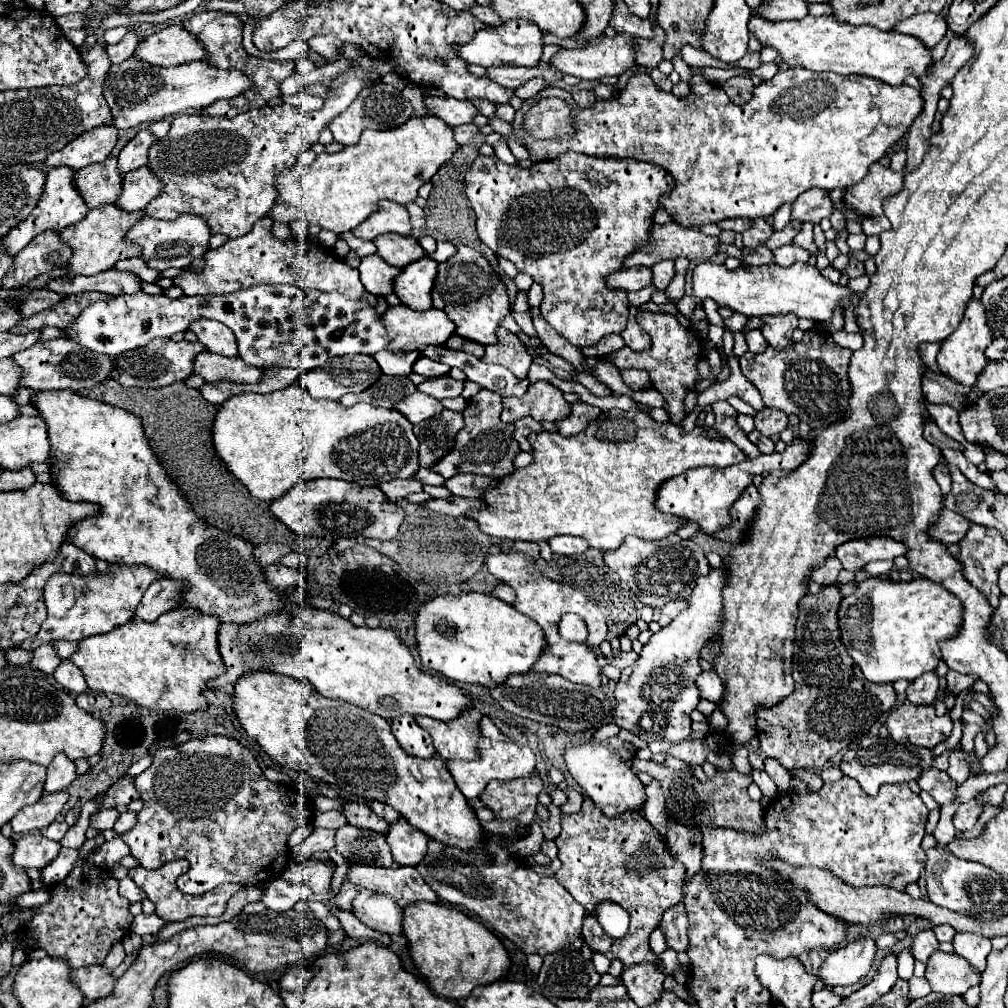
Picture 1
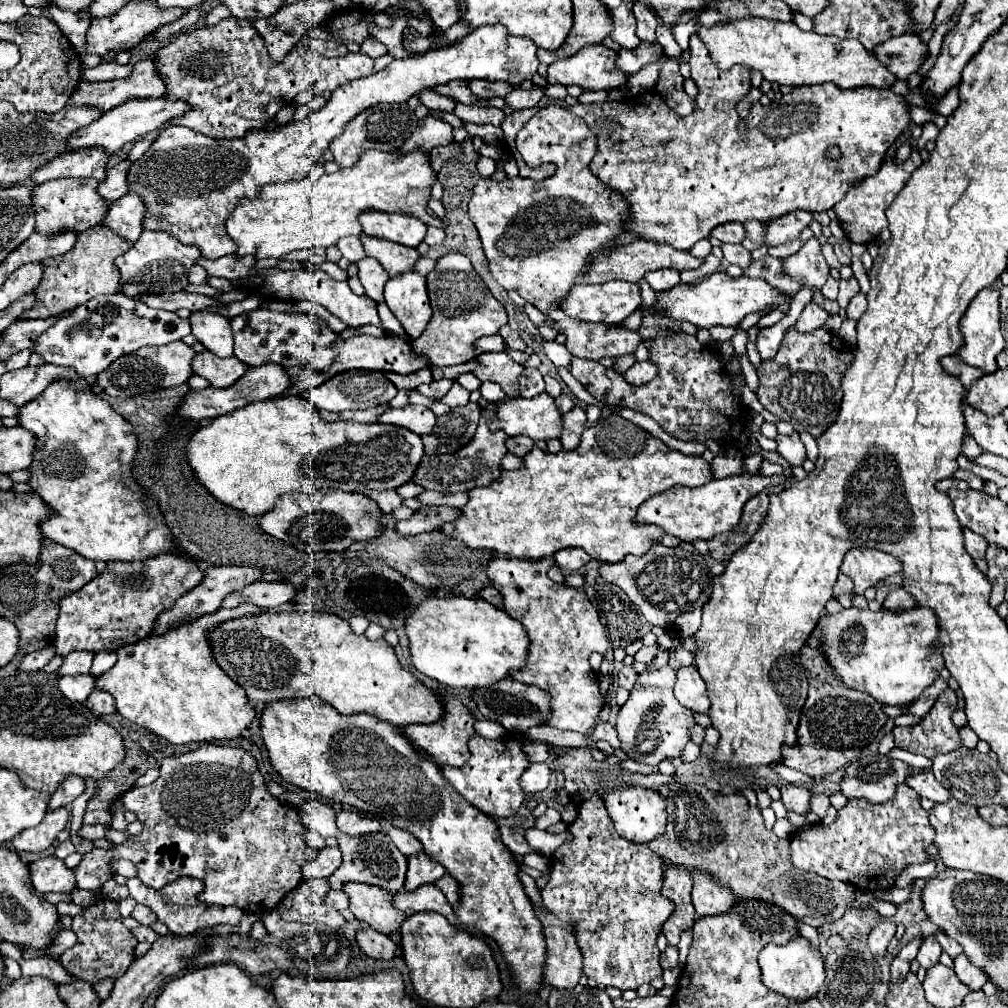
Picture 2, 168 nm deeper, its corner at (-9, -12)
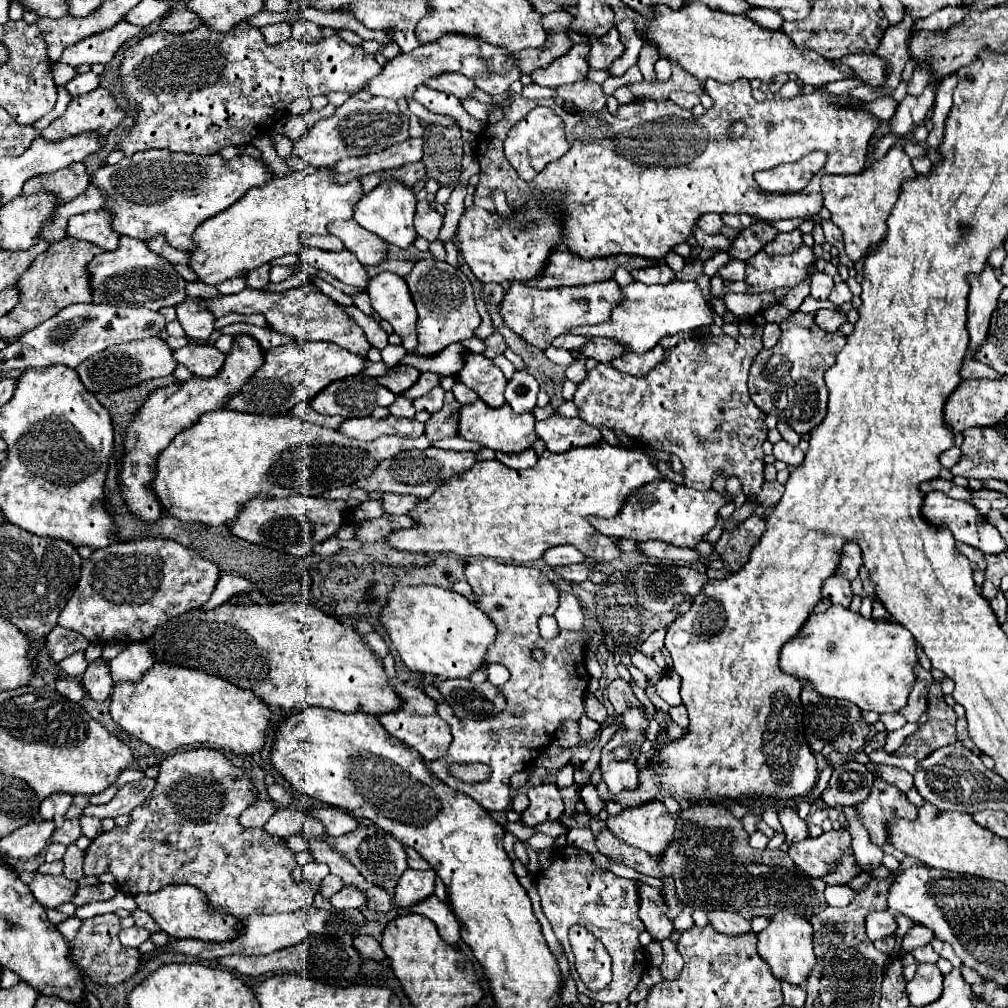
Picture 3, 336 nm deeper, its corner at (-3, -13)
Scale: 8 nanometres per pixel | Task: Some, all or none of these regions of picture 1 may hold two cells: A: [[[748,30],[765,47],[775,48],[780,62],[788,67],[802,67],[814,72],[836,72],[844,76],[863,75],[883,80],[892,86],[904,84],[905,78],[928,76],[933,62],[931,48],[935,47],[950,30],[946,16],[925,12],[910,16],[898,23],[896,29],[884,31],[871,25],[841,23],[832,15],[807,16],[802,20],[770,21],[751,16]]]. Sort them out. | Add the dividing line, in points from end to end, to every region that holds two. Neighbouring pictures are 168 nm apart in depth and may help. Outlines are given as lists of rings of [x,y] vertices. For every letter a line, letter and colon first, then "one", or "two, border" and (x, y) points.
A: two, border (896, 28), (902, 33), (915, 35), (930, 48)

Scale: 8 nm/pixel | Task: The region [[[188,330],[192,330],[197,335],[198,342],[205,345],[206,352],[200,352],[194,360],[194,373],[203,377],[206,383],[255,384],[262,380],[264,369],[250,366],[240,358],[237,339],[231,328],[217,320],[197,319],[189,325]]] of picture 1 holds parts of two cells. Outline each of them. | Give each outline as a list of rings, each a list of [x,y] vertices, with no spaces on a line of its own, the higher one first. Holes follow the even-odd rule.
[[[197,319],[188,330],[197,335],[198,342],[205,345],[208,352],[228,357],[240,355],[233,330],[217,320]]]
[[[208,351],[200,352],[195,358],[194,369],[206,383],[255,384],[264,376],[264,369],[250,366],[240,355],[228,357]]]

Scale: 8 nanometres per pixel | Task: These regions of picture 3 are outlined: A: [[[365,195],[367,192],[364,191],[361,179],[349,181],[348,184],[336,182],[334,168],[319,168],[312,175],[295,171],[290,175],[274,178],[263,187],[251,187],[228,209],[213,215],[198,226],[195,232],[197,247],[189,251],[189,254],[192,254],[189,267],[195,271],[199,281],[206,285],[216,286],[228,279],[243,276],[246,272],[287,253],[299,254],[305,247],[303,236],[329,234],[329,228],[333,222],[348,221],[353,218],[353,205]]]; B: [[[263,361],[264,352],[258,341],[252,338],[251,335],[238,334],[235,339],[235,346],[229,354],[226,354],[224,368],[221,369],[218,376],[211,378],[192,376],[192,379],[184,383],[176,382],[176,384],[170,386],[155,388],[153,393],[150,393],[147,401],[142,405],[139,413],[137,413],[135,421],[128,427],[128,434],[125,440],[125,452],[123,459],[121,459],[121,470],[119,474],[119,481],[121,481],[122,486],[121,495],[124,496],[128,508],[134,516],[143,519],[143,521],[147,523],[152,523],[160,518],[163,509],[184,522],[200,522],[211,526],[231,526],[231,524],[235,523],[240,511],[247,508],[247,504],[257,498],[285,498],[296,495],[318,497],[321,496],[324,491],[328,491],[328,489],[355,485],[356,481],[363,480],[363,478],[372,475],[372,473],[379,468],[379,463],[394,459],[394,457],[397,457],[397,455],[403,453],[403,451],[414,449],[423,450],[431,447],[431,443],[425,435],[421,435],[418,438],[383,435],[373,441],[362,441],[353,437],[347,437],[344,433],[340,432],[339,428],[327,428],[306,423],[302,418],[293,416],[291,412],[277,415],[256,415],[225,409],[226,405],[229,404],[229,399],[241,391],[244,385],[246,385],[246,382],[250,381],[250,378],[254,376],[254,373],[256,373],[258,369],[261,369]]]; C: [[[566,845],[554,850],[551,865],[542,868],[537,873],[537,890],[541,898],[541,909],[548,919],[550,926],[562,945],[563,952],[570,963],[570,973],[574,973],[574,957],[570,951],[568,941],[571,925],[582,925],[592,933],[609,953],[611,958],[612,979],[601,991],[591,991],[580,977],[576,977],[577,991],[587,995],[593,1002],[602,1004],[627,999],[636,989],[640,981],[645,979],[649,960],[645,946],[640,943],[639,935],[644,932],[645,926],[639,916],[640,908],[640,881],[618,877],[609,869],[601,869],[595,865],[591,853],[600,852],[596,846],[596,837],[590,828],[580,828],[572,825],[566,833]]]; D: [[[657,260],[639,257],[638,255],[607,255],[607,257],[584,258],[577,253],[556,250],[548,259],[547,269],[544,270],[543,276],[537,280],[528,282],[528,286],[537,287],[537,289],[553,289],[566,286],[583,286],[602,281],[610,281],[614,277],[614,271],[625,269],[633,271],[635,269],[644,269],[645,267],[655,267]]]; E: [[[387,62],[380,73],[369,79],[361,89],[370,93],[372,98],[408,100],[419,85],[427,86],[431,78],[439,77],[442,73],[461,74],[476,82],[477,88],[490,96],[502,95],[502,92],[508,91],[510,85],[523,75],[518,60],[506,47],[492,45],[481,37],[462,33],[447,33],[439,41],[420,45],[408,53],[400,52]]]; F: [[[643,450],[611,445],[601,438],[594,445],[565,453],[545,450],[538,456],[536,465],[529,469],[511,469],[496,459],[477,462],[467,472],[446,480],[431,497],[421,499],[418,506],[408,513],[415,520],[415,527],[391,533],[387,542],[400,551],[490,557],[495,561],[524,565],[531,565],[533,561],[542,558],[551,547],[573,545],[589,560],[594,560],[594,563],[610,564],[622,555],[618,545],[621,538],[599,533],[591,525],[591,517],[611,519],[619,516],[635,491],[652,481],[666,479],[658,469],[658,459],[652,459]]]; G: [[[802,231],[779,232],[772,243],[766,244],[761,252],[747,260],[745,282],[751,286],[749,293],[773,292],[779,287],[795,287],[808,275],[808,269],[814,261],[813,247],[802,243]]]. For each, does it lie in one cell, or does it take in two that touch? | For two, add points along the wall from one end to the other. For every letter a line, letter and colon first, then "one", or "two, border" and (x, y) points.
A: one
B: two, border (224, 409), (205, 413), (157, 455), (155, 477), (150, 488), (162, 508)
C: two, border (566, 844), (579, 846), (590, 854)
D: one
E: one
F: one
G: two, border (803, 244), (791, 252), (782, 255), (770, 254), (763, 249)

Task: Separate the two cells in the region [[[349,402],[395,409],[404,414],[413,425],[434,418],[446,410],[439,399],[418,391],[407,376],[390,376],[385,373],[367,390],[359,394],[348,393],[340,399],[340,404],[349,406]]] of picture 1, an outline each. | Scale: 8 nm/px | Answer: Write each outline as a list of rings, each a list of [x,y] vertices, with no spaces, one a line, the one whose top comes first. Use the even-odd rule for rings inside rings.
[[[382,373],[370,388],[359,394],[348,393],[340,399],[340,404],[349,402],[367,403],[370,406],[394,409],[397,402],[418,392],[418,388],[407,376],[390,376]]]
[[[420,391],[411,396],[406,396],[401,402],[397,402],[394,409],[404,414],[405,418],[413,425],[434,418],[434,416],[441,414],[443,410],[446,410],[439,399]]]

